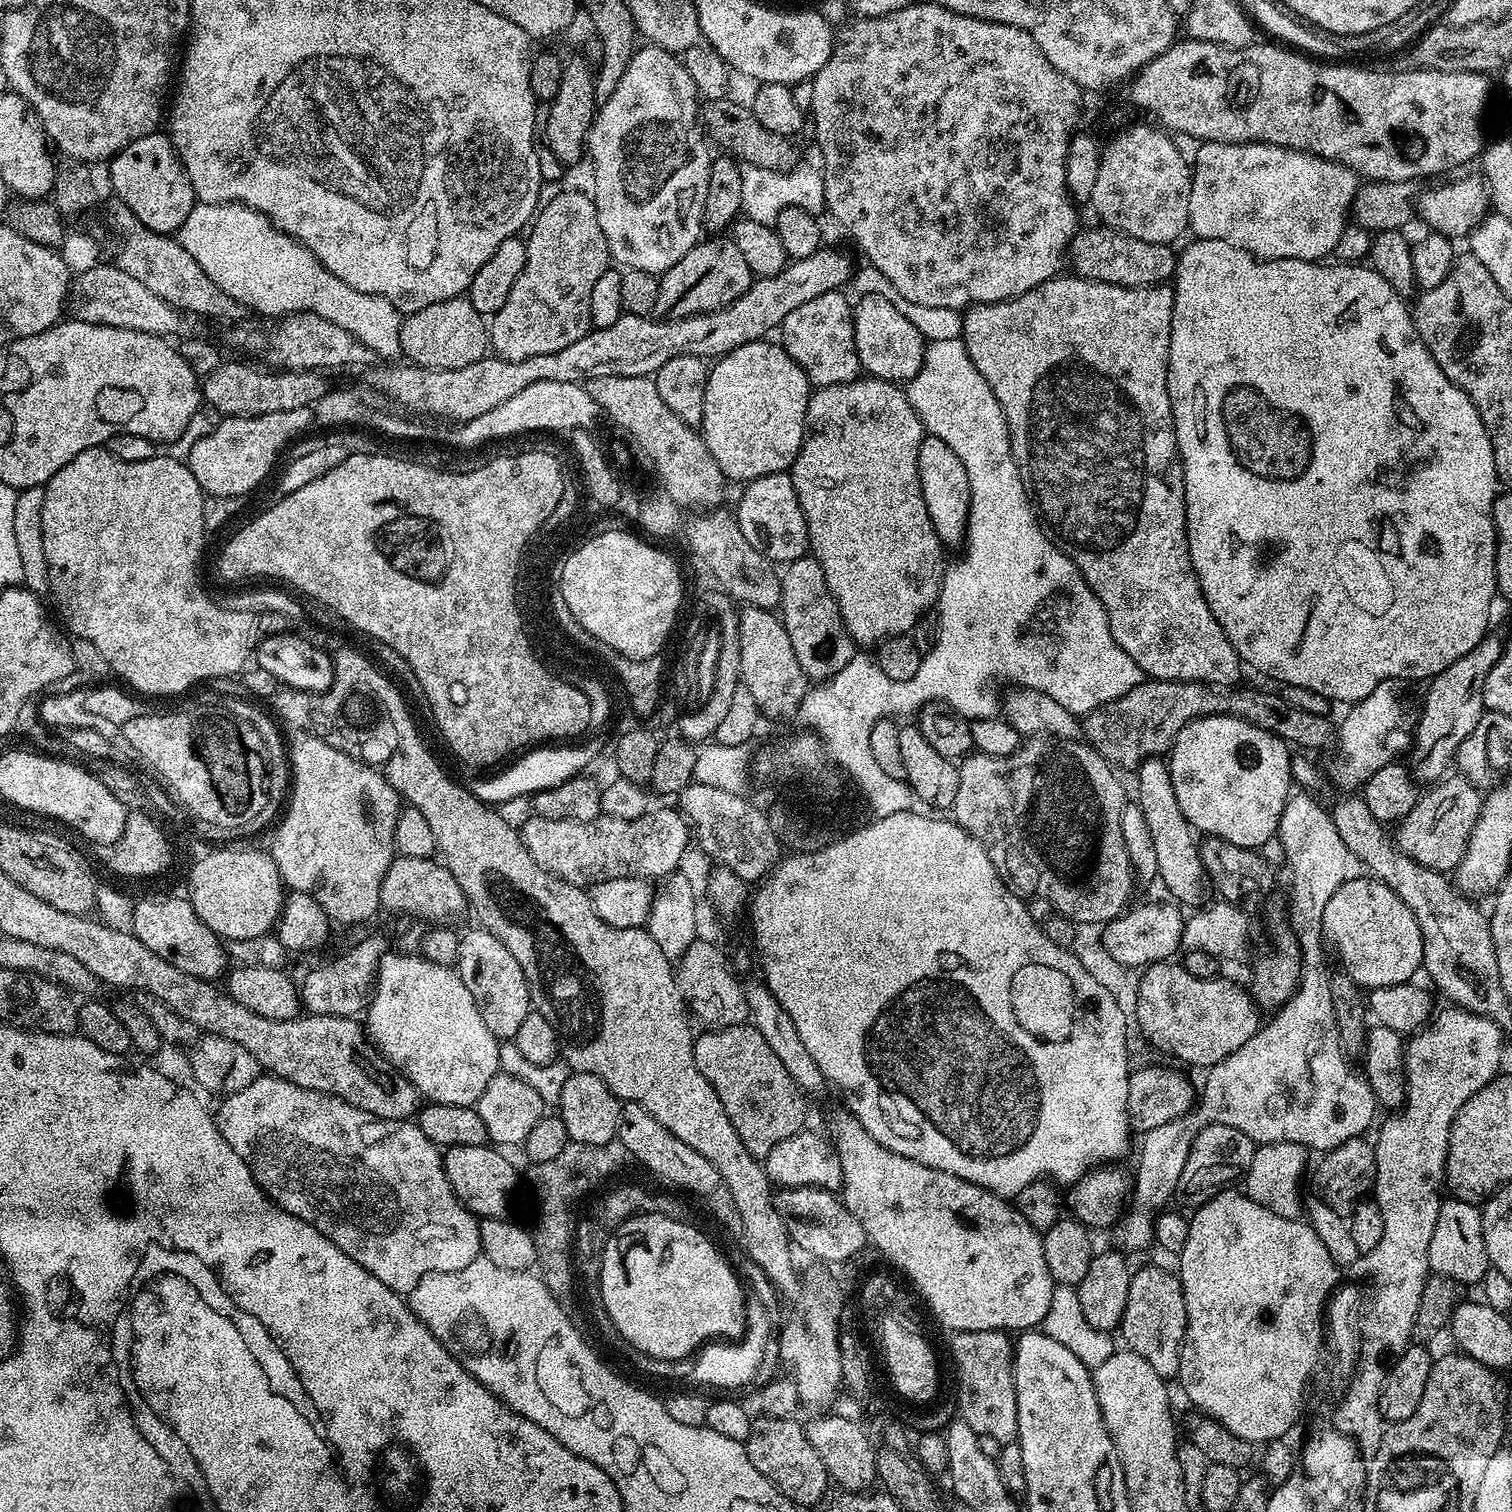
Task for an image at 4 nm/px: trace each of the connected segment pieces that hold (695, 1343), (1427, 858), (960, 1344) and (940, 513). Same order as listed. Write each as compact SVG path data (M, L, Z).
M648 1212L644 1215L632 1215L628 1220L624 1220L602 1245L600 1258L599 1288L601 1290L601 1301L604 1304L603 1311L612 1319L613 1326L620 1331L621 1337L619 1339L623 1343L632 1344L633 1347L644 1352L647 1356L652 1356L654 1359L687 1360L693 1353L703 1349L709 1342L716 1342L721 1338L739 1338L743 1336L746 1323L746 1292L744 1288L743 1290L740 1289L742 1280L729 1261L722 1255L722 1252L709 1242L708 1237L695 1230L690 1230L687 1222L666 1218L662 1213Z
M1459 774L1449 775L1429 788L1432 789L1421 795L1414 810L1410 810L1410 814L1406 814L1404 819L1395 825L1394 839L1397 848L1414 858L1414 862L1435 872L1452 874L1466 854L1474 822L1478 822L1482 792L1477 785L1471 784L1465 776Z
M970 1330L955 1333L951 1338L953 1339L952 1360L956 1363L956 1380L960 1383L959 1419L964 1420L977 1436L994 1438L994 1442L1001 1445L1015 1445L1018 1434L1018 1406L1016 1405L1014 1374L1012 1373L1014 1344L1009 1333L998 1330Z
M925 435L922 446L918 446L918 474L922 486L922 498L926 498L926 510L930 514L930 522L934 526L941 544L945 546L963 545L968 531L968 507L970 506L970 478L966 478L966 466L962 466L958 454L954 454L954 450L950 450L950 446L946 446L946 442Z

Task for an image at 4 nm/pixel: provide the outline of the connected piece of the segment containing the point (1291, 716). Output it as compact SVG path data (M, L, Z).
M1148 678L1134 686L1134 690L1122 694L1122 698L1083 717L1082 736L1109 764L1117 769L1129 770L1139 768L1141 760L1149 756L1163 757L1180 737L1180 731L1197 716L1236 716L1300 748L1324 748L1333 743L1334 724L1328 716L1306 714L1306 710L1290 706L1283 695L1277 693L1275 696L1272 692L1259 692L1256 688L1239 688L1233 690L1228 686L1199 684L1189 680Z

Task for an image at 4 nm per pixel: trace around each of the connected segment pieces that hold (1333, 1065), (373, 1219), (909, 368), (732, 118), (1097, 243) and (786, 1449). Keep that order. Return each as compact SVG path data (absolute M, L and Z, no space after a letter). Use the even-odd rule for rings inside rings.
M1298 792L1291 795L1284 804L1282 818L1279 819L1279 830L1277 832L1277 841L1280 840L1282 846L1282 852L1284 854L1284 860L1288 866L1288 876L1290 878L1290 892L1288 894L1288 917L1286 917L1289 929L1292 931L1293 936L1296 937L1300 948L1300 983L1292 997L1287 1000L1281 1008L1275 1009L1272 1021L1265 1023L1262 1027L1254 1033L1250 1038L1250 1042L1246 1042L1246 1046L1238 1046L1238 1050L1234 1050L1234 1054L1230 1054L1222 1062L1212 1065L1211 1068L1207 1069L1206 1075L1208 1076L1204 1080L1204 1088L1199 1089L1198 1092L1198 1103L1193 1107L1191 1112L1185 1114L1185 1116L1179 1116L1174 1118L1174 1122L1165 1122L1163 1126L1158 1126L1154 1130L1143 1133L1139 1137L1140 1140L1140 1153L1136 1156L1136 1176L1134 1172L1134 1183L1130 1188L1130 1207L1125 1211L1124 1215L1120 1218L1119 1222L1115 1225L1114 1233L1125 1244L1123 1247L1128 1248L1144 1248L1149 1243L1150 1245L1154 1240L1154 1211L1160 1210L1165 1207L1164 1204L1168 1199L1173 1199L1176 1196L1176 1184L1180 1181L1180 1175L1186 1164L1186 1158L1190 1150L1192 1149L1192 1139L1198 1135L1198 1133L1205 1128L1208 1124L1221 1124L1222 1126L1230 1126L1234 1130L1242 1130L1242 1134L1246 1134L1246 1138L1250 1138L1252 1143L1259 1146L1261 1144L1301 1144L1305 1150L1318 1150L1317 1152L1325 1152L1330 1149L1334 1149L1341 1145L1342 1142L1357 1139L1364 1134L1364 1130L1371 1124L1376 1108L1378 1109L1378 1101L1376 1096L1373 1094L1373 1090L1367 1082L1367 1079L1361 1074L1354 1074L1350 1072L1348 1066L1349 1059L1345 1054L1342 1046L1340 1035L1338 1034L1337 1020L1334 1018L1333 998L1330 993L1330 980L1332 977L1331 971L1328 972L1326 964L1324 962L1324 939L1323 932L1321 930L1321 918L1324 913L1324 907L1326 902L1330 902L1330 898L1334 898L1334 894L1338 890L1338 886L1342 886L1350 879L1350 872L1348 872L1348 860L1350 861L1350 853L1346 842L1342 842L1342 834L1338 834L1338 826L1334 826L1332 821L1332 813L1327 807L1323 808L1318 801L1314 800L1306 792Z
M261 1074L246 1090L238 1090L234 1094L223 1097L219 1101L220 1109L215 1109L214 1119L222 1138L230 1142L230 1150L246 1162L246 1166L252 1171L252 1176L257 1184L264 1189L264 1192L282 1210L302 1218L302 1222L310 1222L314 1230L318 1230L342 1254L350 1254L362 1270L374 1274L378 1282L383 1282L385 1286L390 1286L390 1290L407 1294L418 1286L418 1282L426 1274L431 1272L445 1272L446 1270L462 1270L462 1266L470 1266L481 1256L480 1250L480 1220L473 1216L464 1207L454 1194L450 1182L446 1178L444 1169L444 1158L441 1149L430 1143L426 1134L411 1119L391 1120L390 1118L378 1118L374 1114L366 1114L366 1110L358 1110L358 1106L350 1106L350 1102L342 1102L342 1098L334 1098L330 1094L322 1094L314 1090L306 1090L302 1086L294 1086L294 1082L286 1082L282 1078L271 1074Z
M866 294L855 301L852 310L854 346L858 350L860 367L869 377L893 382L907 382L918 374L924 361L926 341L914 326L881 294Z
M732 99L710 100L703 105L702 120L711 143L715 147L717 144L720 150L745 165L753 164L775 172L791 169L798 160L795 150L792 149L793 141L787 136L779 136L773 134L771 130L766 130L766 126L762 126L758 118L754 118L752 109L747 103L739 104Z
M1095 226L1077 231L1068 246L1067 263L1071 271L1083 280L1097 280L1123 288L1151 288L1171 281L1176 275L1177 253L1166 244L1142 242L1142 238L1130 238L1130 234L1117 228Z
M757 1415L743 1445L750 1462L754 1462L754 1470L767 1478L786 1499L801 1509L815 1509L829 1495L830 1481L826 1466L822 1466L822 1458L818 1458L818 1450L810 1446L804 1424L798 1421L796 1418L787 1420Z

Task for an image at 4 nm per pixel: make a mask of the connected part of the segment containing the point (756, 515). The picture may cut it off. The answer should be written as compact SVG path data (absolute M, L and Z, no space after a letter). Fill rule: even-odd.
M775 472L747 481L741 500L735 505L734 515L746 542L773 565L783 566L809 555L806 518L788 472Z

